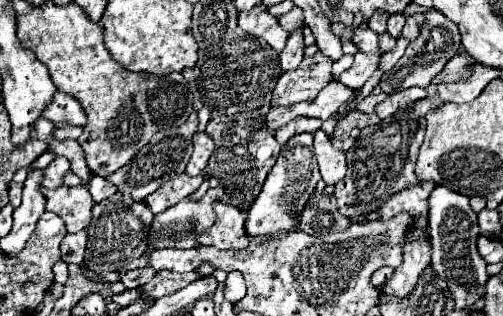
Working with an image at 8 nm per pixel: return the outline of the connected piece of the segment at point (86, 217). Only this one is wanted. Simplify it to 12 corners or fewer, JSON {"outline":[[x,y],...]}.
{"outline":[[85,185],[43,189],[47,211],[69,233],[87,229],[93,201]]}

